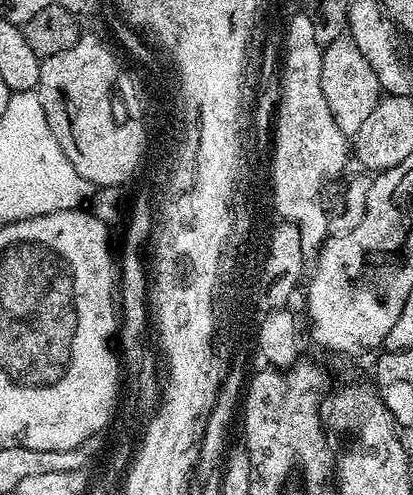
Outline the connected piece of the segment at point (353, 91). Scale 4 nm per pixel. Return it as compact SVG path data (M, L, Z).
M349 36L332 40L322 51L324 69L320 74L320 84L324 87L324 100L328 100L328 109L332 112L332 120L336 120L336 128L347 136L354 135L364 124L364 120L376 108L378 99L384 91L377 79L371 64L357 48Z

